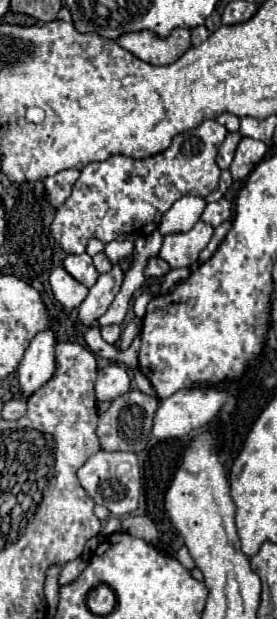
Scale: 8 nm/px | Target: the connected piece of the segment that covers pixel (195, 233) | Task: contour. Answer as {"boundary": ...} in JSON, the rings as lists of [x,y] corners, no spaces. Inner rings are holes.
{"boundary":[[[197,221],[195,227],[187,233],[171,233],[163,237],[163,247],[159,257],[169,263],[169,267],[189,267],[197,261],[201,249],[207,247],[213,235],[213,227],[205,221]]]}

